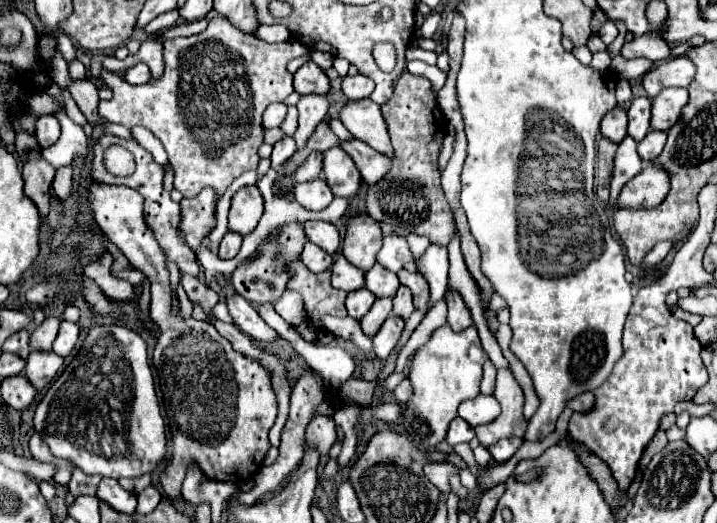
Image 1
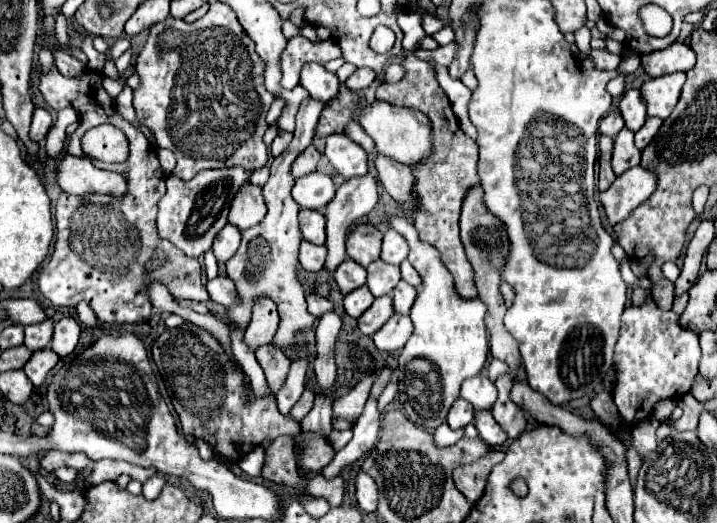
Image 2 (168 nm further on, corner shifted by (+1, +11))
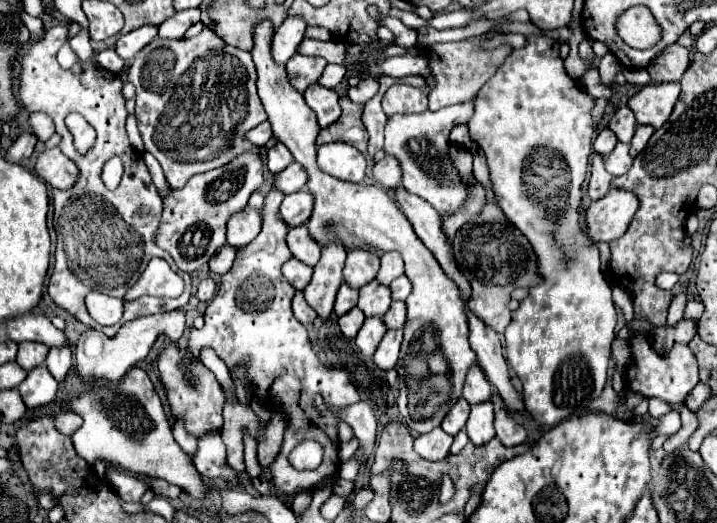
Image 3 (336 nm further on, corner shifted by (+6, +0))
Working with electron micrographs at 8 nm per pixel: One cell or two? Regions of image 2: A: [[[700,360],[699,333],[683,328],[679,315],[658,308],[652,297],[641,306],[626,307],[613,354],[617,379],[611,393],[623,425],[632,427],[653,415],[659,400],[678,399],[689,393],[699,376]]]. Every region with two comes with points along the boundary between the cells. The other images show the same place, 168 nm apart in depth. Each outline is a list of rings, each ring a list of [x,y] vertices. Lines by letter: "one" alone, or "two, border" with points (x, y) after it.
A: one

